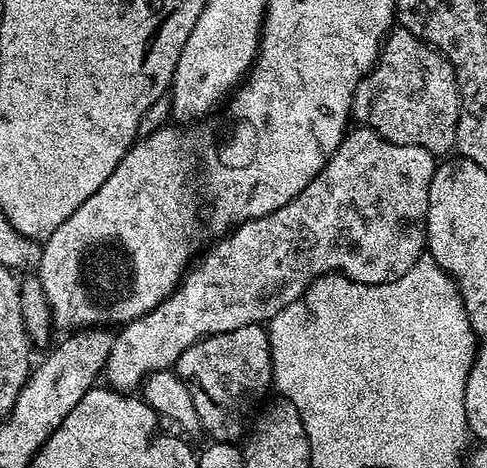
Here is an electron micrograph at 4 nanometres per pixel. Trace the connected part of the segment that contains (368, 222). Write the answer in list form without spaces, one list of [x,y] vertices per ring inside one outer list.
[[[352,128],[347,131],[344,141],[332,153],[332,159],[324,165],[322,172],[318,172],[318,176],[314,176],[312,183],[306,186],[303,192],[297,194],[294,200],[290,200],[290,204],[286,204],[282,208],[278,208],[261,218],[252,218],[248,222],[242,222],[227,236],[221,237],[217,241],[221,242],[205,256],[204,263],[197,270],[195,268],[189,269],[185,273],[180,285],[164,301],[159,302],[155,310],[150,311],[148,314],[143,314],[141,318],[135,318],[121,329],[124,331],[120,335],[118,333],[115,335],[112,347],[110,348],[110,356],[106,360],[102,371],[103,381],[108,381],[112,385],[109,387],[113,391],[132,392],[132,389],[136,385],[137,389],[149,375],[158,373],[160,370],[175,367],[176,361],[180,359],[184,350],[193,346],[195,342],[201,342],[202,339],[208,338],[212,334],[229,334],[243,326],[255,326],[257,324],[267,323],[275,314],[282,312],[282,308],[286,308],[286,304],[290,304],[294,300],[301,298],[304,295],[304,289],[314,279],[321,278],[323,274],[339,272],[345,278],[350,279],[351,282],[361,282],[362,284],[370,284],[373,286],[374,284],[382,284],[383,282],[390,281],[392,278],[402,276],[416,263],[417,258],[421,257],[422,251],[426,246],[430,184],[432,183],[432,178],[438,172],[438,166],[436,166],[437,159],[429,150],[421,146],[394,144],[385,140],[385,138],[381,138],[374,130],[367,128],[356,129],[360,130]]]

